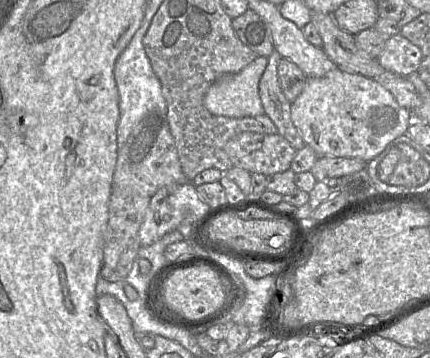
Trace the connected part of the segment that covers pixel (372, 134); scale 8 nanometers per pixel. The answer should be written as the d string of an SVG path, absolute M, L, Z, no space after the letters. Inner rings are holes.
M336 67L324 76L307 77L303 91L291 103L291 120L306 145L319 156L357 158L369 162L393 140L406 133L413 115L401 107L393 95L374 79Z

